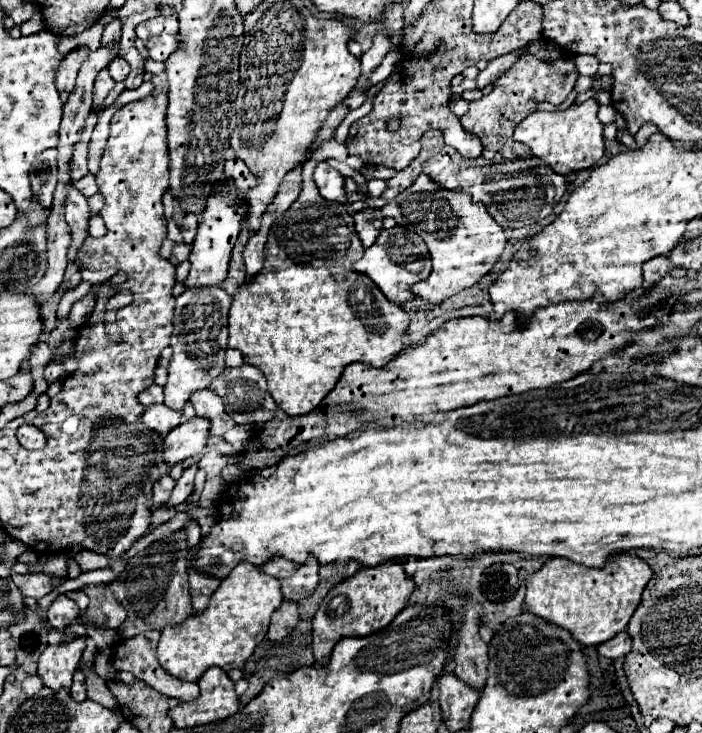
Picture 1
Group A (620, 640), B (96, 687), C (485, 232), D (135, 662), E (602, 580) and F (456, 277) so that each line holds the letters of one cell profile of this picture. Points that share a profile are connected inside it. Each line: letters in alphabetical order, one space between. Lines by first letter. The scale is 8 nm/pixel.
A
B
C F
D
E

